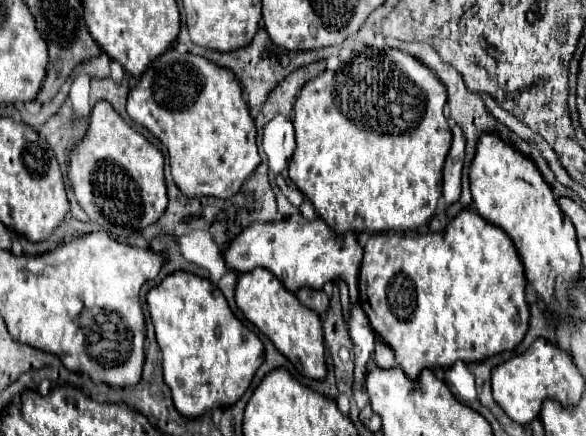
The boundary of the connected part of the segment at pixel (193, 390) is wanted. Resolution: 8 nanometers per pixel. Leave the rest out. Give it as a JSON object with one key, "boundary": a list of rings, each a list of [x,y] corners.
{"boundary":[[[176,270],[170,276],[166,276],[158,286],[150,288],[150,292],[146,294],[146,304],[162,352],[164,382],[172,390],[172,398],[178,412],[184,412],[186,418],[196,418],[204,412],[212,412],[214,406],[238,402],[238,398],[250,386],[254,372],[262,364],[264,346],[254,332],[250,332],[236,316],[232,316],[232,310],[220,288],[208,278]]]}

